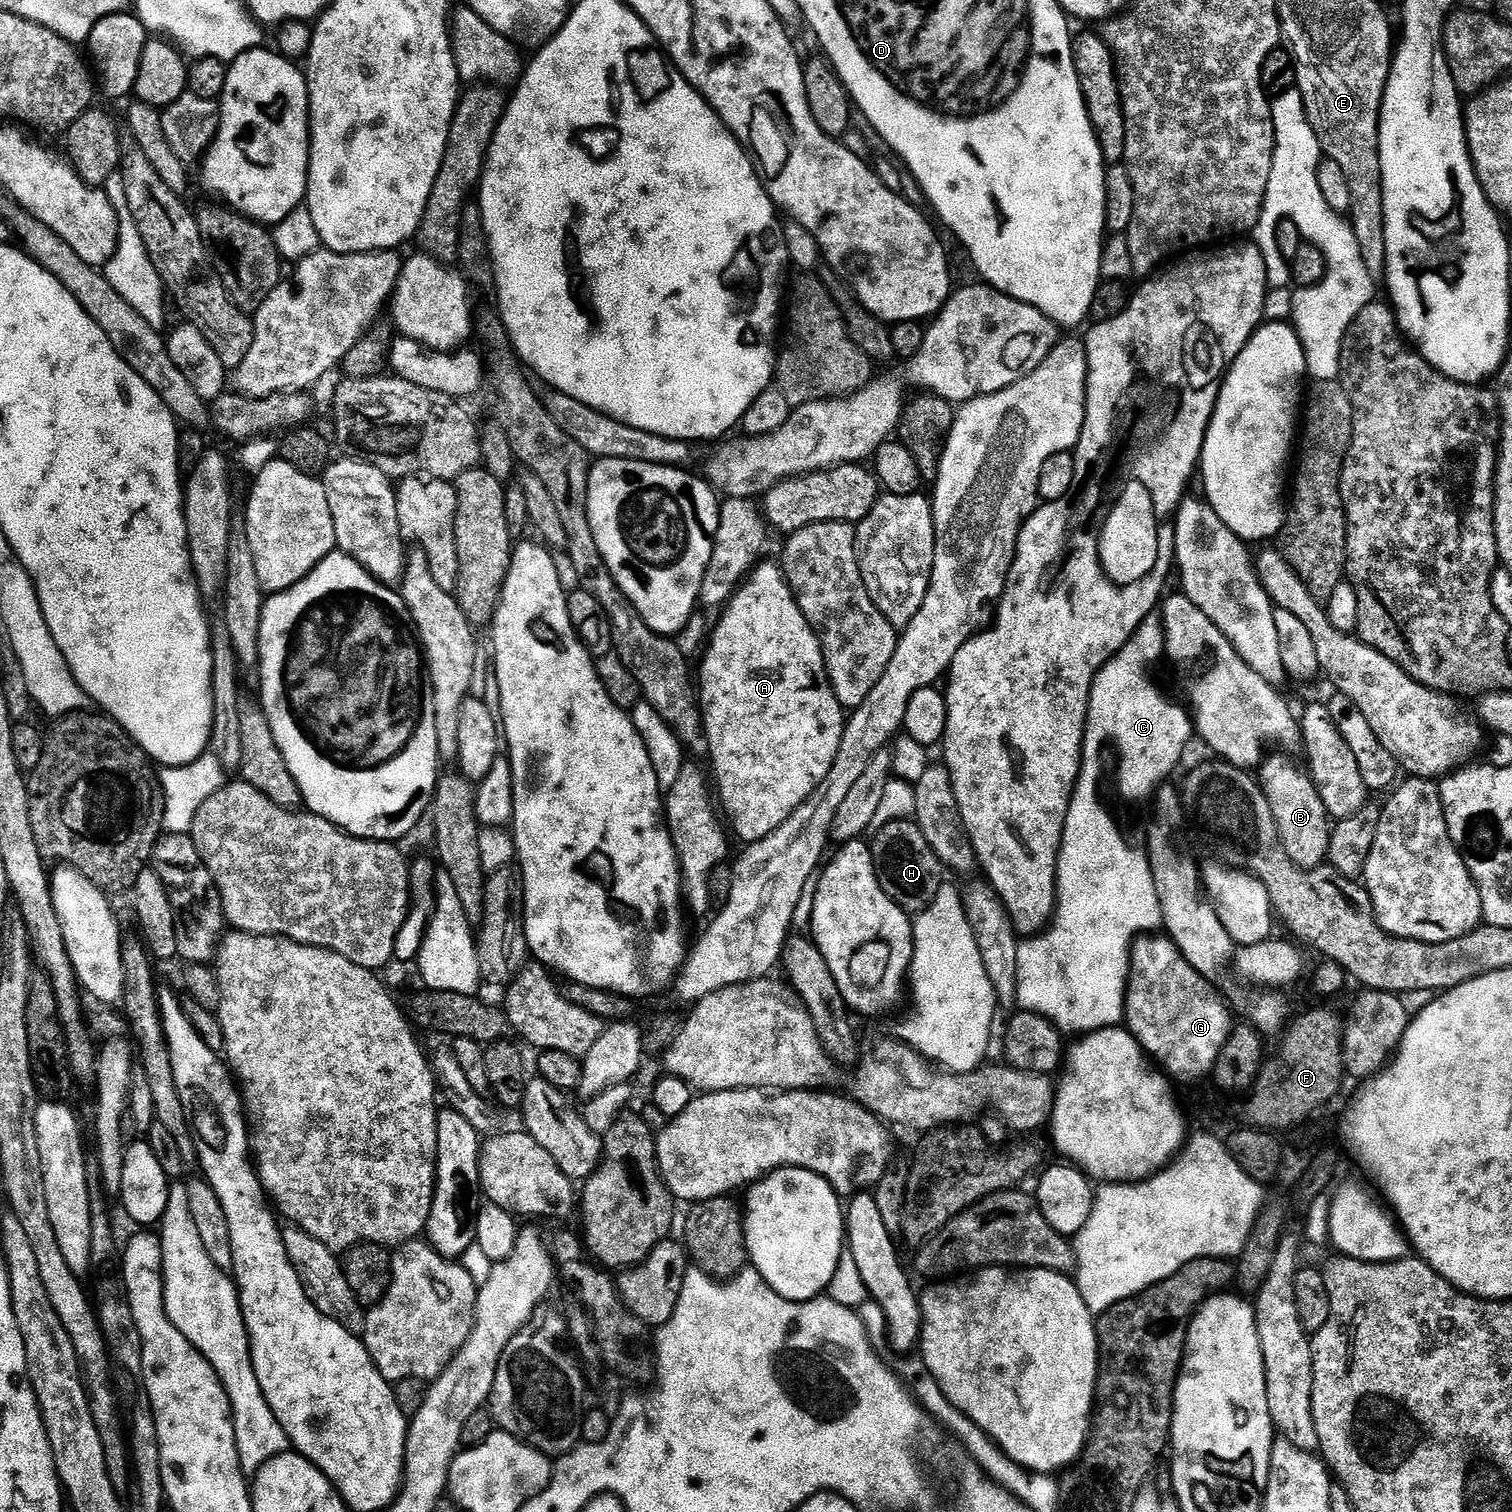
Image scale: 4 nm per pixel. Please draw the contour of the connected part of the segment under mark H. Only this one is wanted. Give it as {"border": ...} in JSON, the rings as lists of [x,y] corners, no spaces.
{"border":[[[915,819],[892,821],[871,841],[872,861],[876,864],[876,877],[882,890],[899,908],[909,914],[919,914],[929,908],[945,879],[946,868],[926,842]]]}

